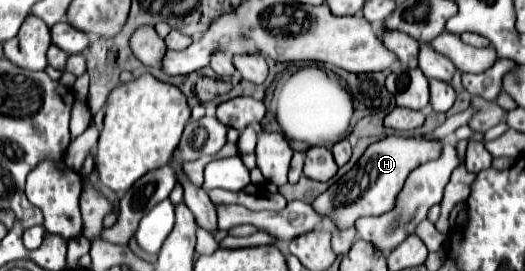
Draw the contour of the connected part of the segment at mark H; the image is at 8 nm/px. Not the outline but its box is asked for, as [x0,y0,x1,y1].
[312,135,442,229]

